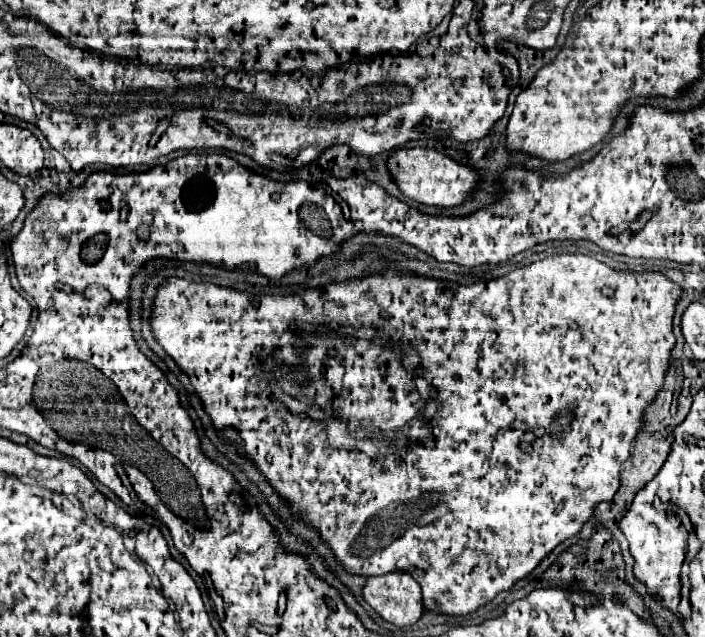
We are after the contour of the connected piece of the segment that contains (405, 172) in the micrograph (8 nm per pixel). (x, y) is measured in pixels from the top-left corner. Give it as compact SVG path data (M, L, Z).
M398 149L388 157L388 169L398 183L398 187L414 201L426 203L426 205L438 205L438 207L454 207L464 203L468 199L470 191L478 183L478 175L472 171L472 167L464 167L460 163L452 163L446 155L434 151L434 149Z

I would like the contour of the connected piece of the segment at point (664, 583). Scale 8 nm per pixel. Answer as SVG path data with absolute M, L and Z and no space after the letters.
M650 481L632 501L632 507L620 521L620 529L630 543L630 553L634 557L634 575L646 585L650 595L656 595L658 603L672 613L676 613L676 601L680 601L680 567L686 555L688 531L682 527L674 511L656 511L654 501L656 483Z

